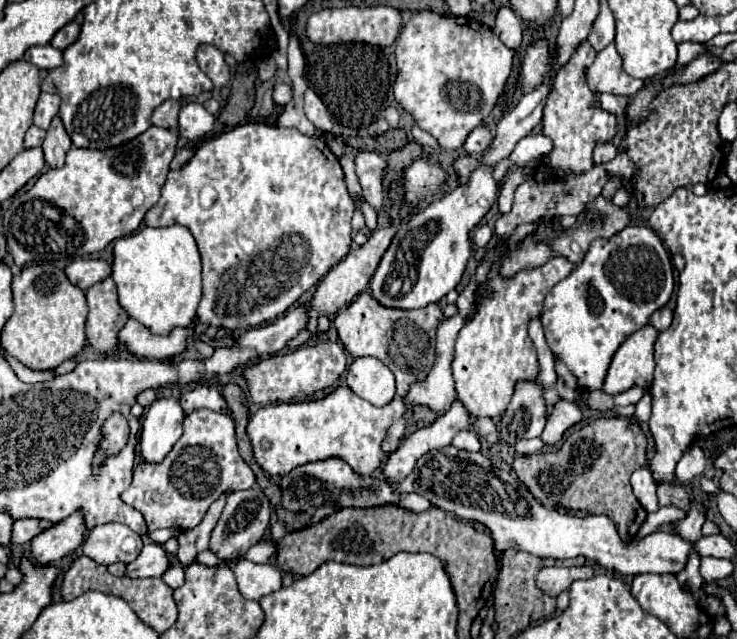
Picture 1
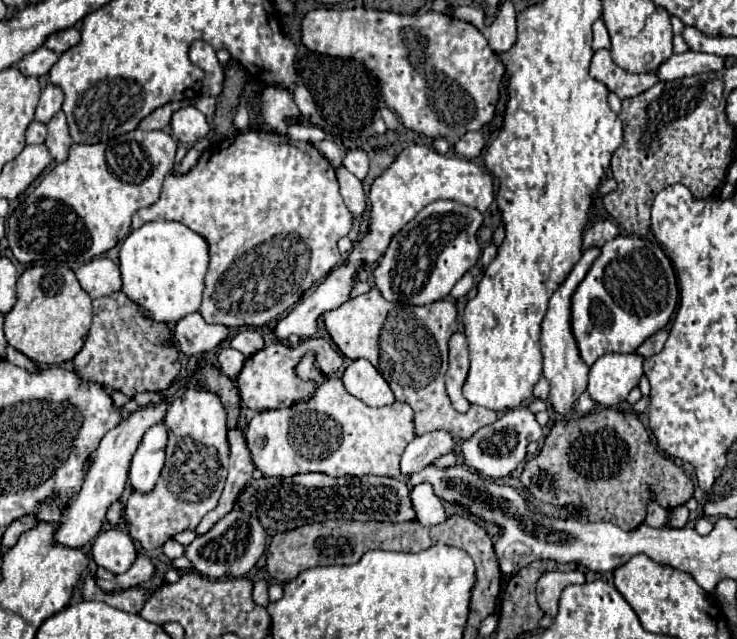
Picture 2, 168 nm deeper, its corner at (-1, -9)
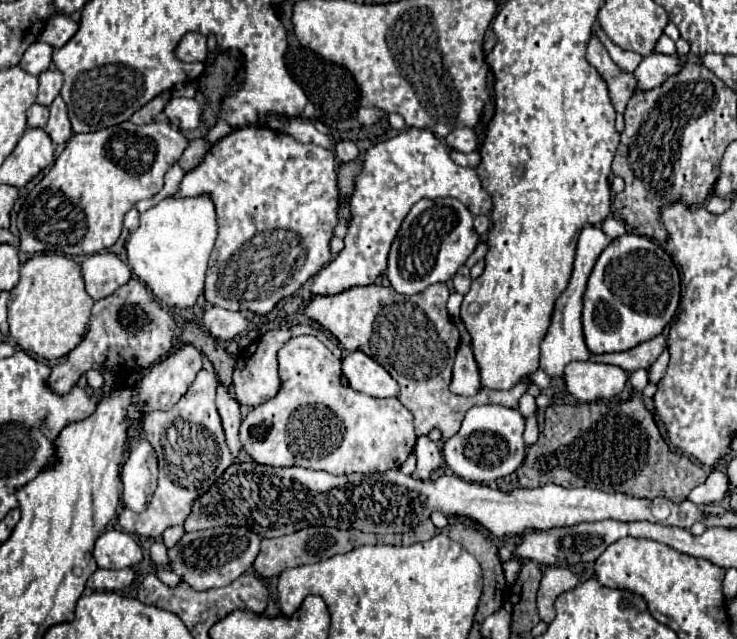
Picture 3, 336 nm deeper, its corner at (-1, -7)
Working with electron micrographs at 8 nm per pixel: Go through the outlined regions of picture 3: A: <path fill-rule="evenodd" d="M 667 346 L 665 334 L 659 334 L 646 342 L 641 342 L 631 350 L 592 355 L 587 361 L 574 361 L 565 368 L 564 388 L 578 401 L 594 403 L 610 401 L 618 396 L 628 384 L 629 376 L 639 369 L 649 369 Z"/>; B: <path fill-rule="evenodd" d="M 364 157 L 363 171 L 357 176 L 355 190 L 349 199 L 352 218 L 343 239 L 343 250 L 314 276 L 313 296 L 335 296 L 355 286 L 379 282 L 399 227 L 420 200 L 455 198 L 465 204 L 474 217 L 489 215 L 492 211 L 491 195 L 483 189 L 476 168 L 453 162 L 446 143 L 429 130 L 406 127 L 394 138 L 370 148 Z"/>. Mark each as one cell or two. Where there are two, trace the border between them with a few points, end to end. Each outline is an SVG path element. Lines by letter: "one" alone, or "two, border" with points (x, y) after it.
A: two, border (589, 360), (613, 363), (622, 367), (629, 375)
B: one

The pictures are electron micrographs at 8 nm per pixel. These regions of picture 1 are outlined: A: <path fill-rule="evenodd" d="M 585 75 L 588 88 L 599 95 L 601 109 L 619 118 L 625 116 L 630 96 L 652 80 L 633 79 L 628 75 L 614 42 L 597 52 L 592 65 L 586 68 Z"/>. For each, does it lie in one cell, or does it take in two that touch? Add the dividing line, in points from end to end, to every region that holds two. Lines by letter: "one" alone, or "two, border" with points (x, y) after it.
A: two, border (599, 95), (607, 92), (629, 96)

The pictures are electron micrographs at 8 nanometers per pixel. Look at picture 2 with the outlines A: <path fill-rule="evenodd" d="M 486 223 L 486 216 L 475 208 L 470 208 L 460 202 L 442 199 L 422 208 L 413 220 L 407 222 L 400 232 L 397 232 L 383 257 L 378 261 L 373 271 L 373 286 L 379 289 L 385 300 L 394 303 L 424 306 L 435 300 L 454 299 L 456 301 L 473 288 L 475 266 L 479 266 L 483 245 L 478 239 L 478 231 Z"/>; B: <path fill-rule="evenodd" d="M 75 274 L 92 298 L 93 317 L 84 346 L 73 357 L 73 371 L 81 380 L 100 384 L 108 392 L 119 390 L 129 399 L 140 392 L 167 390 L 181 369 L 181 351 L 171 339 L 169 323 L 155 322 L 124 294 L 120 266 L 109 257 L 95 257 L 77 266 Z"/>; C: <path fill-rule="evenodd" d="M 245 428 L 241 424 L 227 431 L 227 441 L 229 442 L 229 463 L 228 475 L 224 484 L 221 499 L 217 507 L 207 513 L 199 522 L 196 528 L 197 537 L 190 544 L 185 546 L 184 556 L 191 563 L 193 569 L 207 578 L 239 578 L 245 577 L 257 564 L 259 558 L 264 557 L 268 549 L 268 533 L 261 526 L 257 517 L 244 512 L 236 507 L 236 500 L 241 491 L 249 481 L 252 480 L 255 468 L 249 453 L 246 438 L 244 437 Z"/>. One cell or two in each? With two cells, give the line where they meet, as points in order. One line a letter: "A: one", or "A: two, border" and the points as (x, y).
A: two, border (472, 270), (468, 270), (452, 286), (449, 297)
B: two, border (121, 291), (118, 290), (92, 299)
C: two, border (235, 507), (223, 515), (204, 533), (198, 535)

